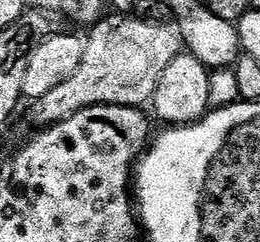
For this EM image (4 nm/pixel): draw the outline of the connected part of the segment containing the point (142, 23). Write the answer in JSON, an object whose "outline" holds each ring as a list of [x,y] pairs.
{"outline":[[[103,16],[100,23],[89,29],[90,36],[85,37],[84,58],[80,66],[76,66],[76,74],[60,82],[56,90],[48,90],[48,94],[33,101],[34,120],[38,126],[59,124],[80,110],[101,104],[136,109],[149,105],[164,70],[184,52],[177,23],[169,23],[141,20],[138,16]]]}

